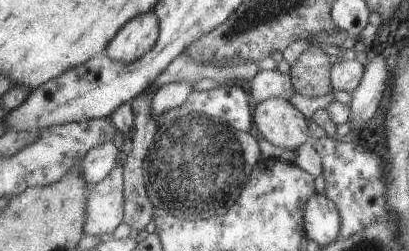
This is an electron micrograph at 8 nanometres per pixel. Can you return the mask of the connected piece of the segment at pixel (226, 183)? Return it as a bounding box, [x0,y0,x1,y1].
[144,113,263,220]

